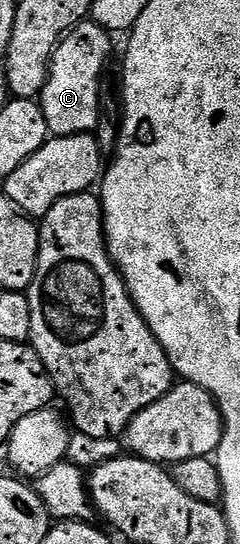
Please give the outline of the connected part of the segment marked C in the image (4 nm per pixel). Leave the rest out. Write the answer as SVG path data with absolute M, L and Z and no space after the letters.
M82 22L61 38L61 43L53 52L53 61L49 63L47 86L43 86L39 103L43 110L43 118L47 118L47 126L53 136L74 136L84 132L92 133L101 117L101 86L105 72L105 63L113 52L110 33L92 22Z

